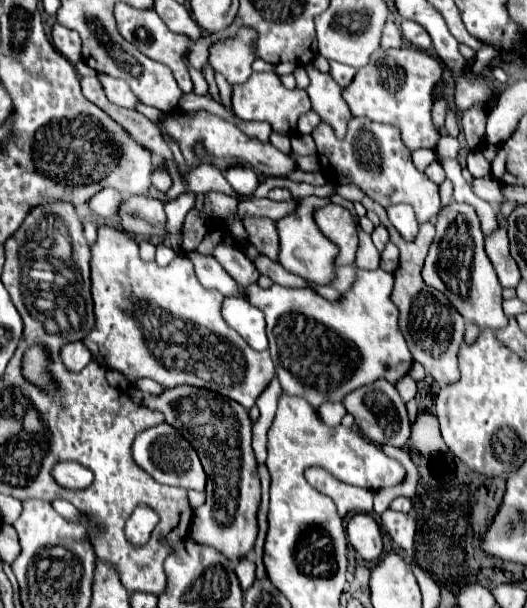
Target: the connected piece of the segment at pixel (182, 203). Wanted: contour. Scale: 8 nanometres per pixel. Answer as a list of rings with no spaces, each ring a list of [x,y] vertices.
[[[185,192],[177,200],[171,200],[165,204],[165,214],[167,214],[167,238],[170,246],[177,255],[185,256],[186,252],[181,245],[181,230],[183,230],[183,220],[187,216],[187,210],[195,206],[195,194]]]

